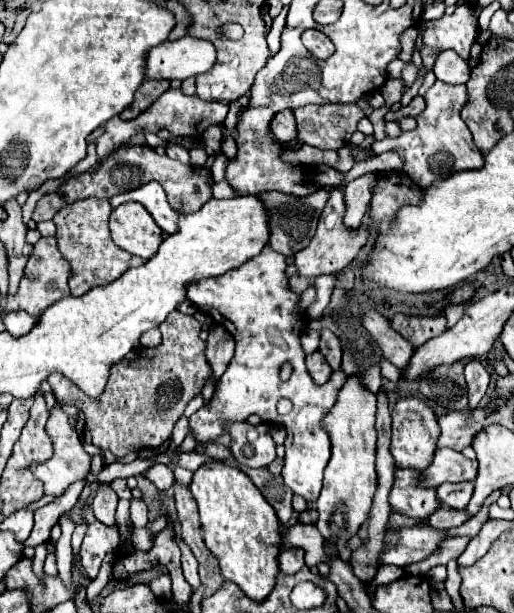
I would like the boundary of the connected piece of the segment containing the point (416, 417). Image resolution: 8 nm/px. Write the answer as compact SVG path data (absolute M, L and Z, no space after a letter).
M403 398L397 402L395 410L393 410L393 438L391 438L391 454L395 458L395 468L411 468L411 470L425 470L425 466L429 466L429 462L433 460L433 452L435 452L435 444L439 438L439 430L437 430L437 416L433 414L433 410L419 398Z

